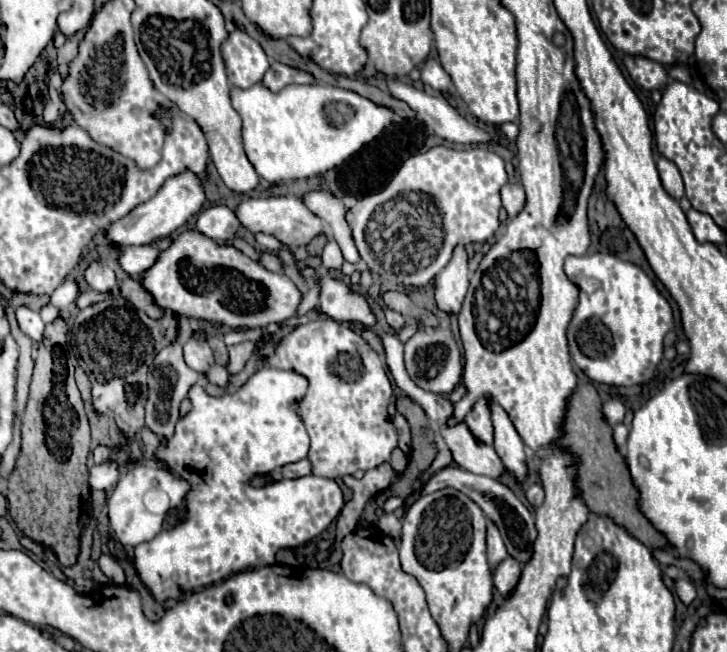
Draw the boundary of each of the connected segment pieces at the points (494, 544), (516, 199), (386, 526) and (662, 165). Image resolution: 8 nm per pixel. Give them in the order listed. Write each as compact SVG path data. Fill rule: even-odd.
M488 523L488 551L486 553L488 553L488 563L490 563L492 573L494 573L496 565L508 557L504 541L502 541L502 537L500 537L494 523Z
M506 183L500 189L500 199L504 209L508 211L508 219L516 217L520 207L524 207L524 189L520 183Z
M384 513L382 517L378 517L378 527L386 533L386 535L390 535L390 537L398 537L400 535L400 531L402 531L402 523L400 523L400 519L396 519L396 515L394 513Z
M660 157L656 161L656 167L658 167L658 175L660 175L660 181L662 181L664 191L670 197L674 197L676 201L682 199L684 197L684 183L682 183L682 177L680 177L678 167L672 161L664 159L664 157Z

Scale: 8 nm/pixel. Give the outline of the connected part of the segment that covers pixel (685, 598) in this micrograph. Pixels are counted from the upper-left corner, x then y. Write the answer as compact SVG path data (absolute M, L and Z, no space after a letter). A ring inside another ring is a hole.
M686 579L674 581L675 592L685 605L690 605L697 596L696 587Z

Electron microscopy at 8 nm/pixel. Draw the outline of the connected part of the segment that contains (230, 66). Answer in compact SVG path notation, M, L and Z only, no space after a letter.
M240 29L230 33L230 37L224 41L222 57L226 61L230 85L240 89L260 83L268 69L268 57L262 45Z

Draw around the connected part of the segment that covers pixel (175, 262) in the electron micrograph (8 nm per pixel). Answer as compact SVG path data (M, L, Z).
M188 229L178 233L170 247L160 251L154 265L142 273L142 287L154 299L160 309L170 309L180 317L188 317L192 321L218 323L222 327L240 329L240 327L266 327L270 323L280 323L292 315L296 315L298 305L302 301L302 293L284 273L274 273L262 267L258 261L252 261L242 251L232 245L218 243L196 229Z

